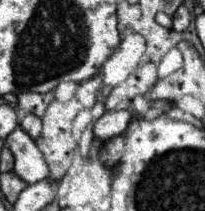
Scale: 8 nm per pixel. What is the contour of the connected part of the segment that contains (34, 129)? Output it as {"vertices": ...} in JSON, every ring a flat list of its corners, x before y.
{"vertices":[[25,115,23,121,21,121,21,127,35,139,39,133,41,133,41,119,37,115]]}

